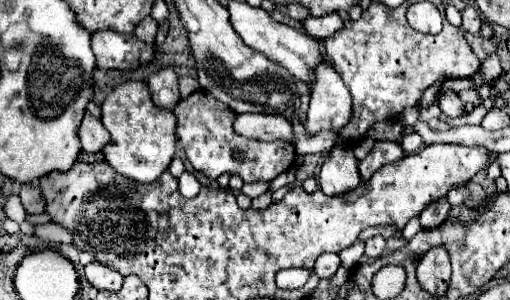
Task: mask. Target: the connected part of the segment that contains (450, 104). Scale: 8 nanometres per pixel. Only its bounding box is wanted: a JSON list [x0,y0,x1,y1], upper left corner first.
[440,92,466,118]

